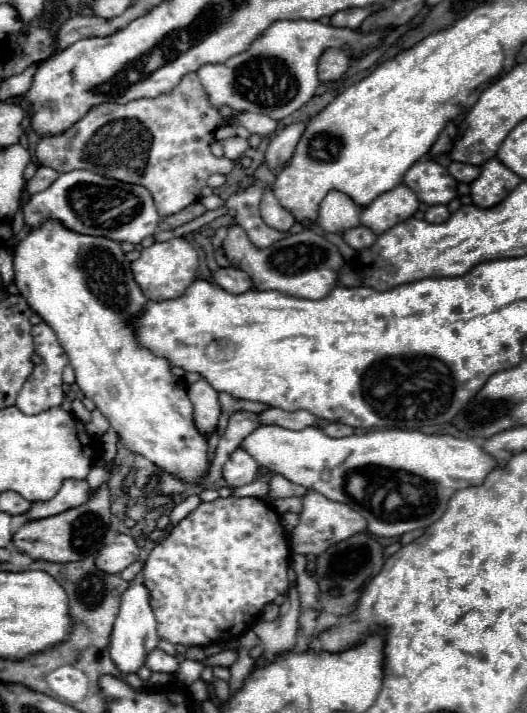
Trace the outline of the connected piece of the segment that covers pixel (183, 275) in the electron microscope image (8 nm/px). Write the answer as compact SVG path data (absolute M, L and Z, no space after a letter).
M174 237L170 241L154 243L154 245L142 249L140 257L130 263L130 269L132 269L134 281L140 285L146 299L168 301L168 299L176 299L180 295L184 295L188 285L194 281L196 269L198 269L198 253L186 239Z

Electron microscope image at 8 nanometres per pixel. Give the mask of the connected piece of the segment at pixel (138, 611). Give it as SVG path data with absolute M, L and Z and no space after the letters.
M142 583L130 585L126 589L126 593L122 595L120 613L118 613L118 619L116 619L114 629L112 629L110 659L116 663L120 673L124 673L124 675L138 673L138 669L146 661L146 655L150 651L154 651L156 645L158 645L158 633L156 633L156 619L154 619L154 613L150 609L150 593Z

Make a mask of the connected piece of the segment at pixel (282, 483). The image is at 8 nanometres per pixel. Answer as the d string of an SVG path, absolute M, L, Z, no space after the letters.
M282 475L274 477L274 483L270 483L270 499L280 499L280 497L304 497L308 493L306 487L296 485L292 481L288 481Z

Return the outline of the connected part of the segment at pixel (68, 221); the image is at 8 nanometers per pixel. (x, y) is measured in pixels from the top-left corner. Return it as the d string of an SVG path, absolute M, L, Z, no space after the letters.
M74 169L62 173L48 189L32 195L24 203L24 217L30 227L38 227L48 219L56 219L70 231L106 237L114 241L128 241L134 245L154 235L160 223L154 199L146 187L108 179L88 169Z

